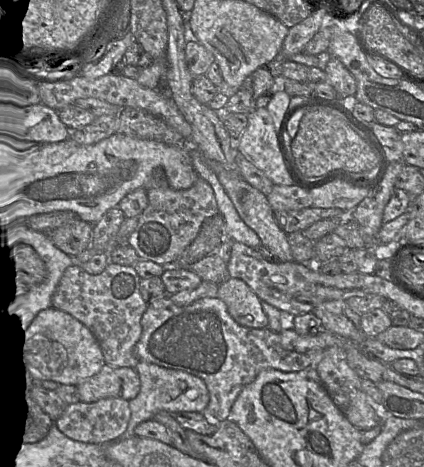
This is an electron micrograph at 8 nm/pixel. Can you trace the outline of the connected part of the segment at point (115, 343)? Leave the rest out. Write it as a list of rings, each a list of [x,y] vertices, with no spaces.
[[[109,263],[100,274],[91,275],[74,264],[61,276],[52,297],[52,308],[70,314],[93,333],[107,365],[135,368],[140,361],[135,346],[142,333],[141,318],[148,304],[140,293],[140,279],[133,266]]]

